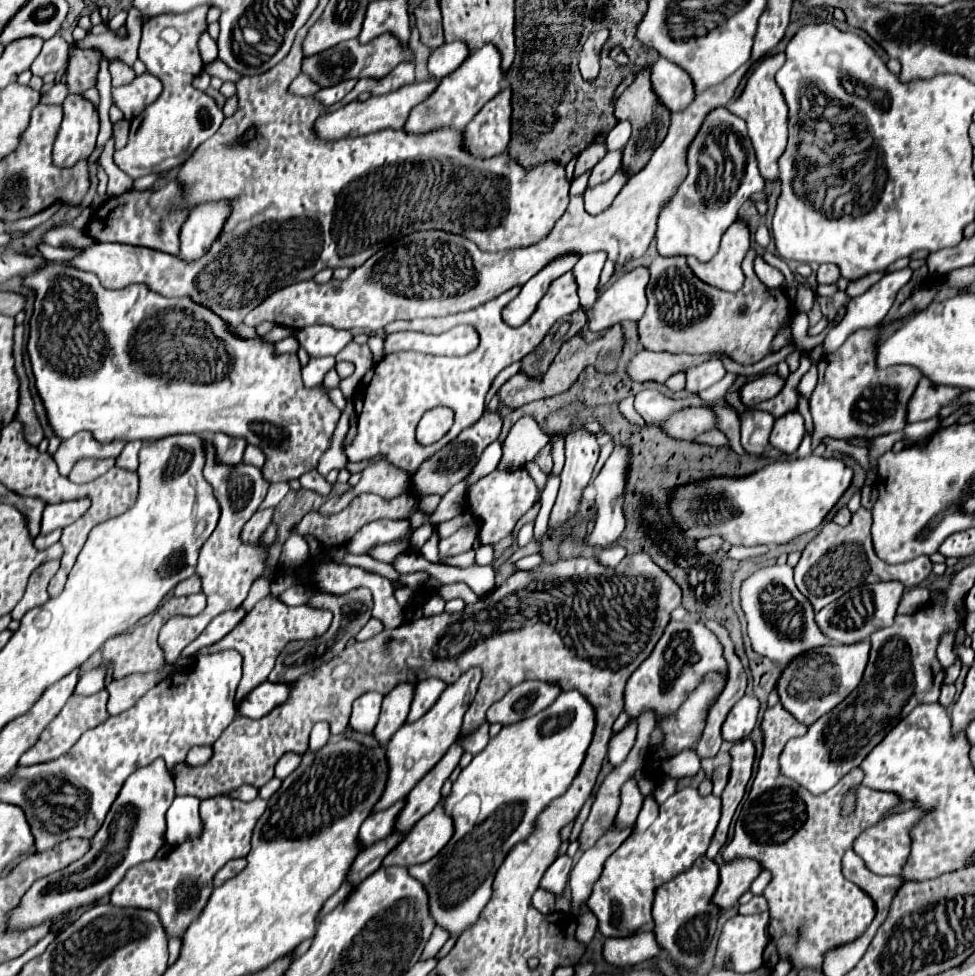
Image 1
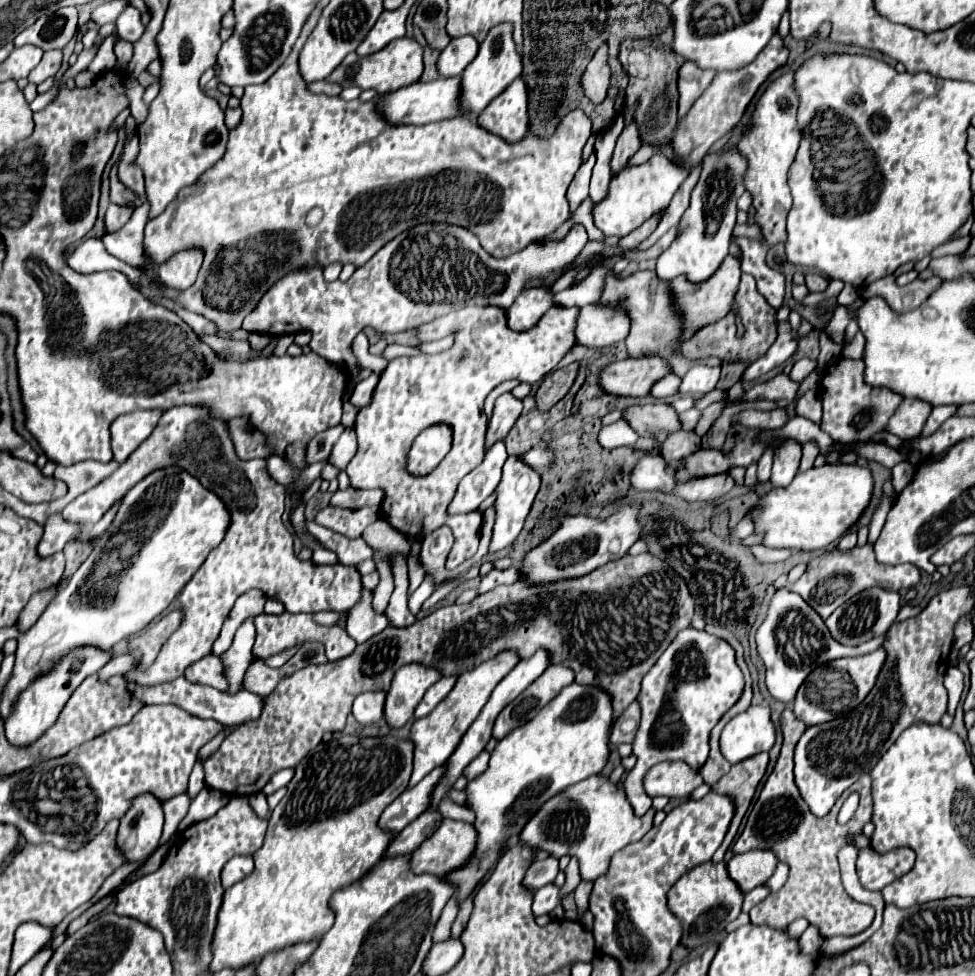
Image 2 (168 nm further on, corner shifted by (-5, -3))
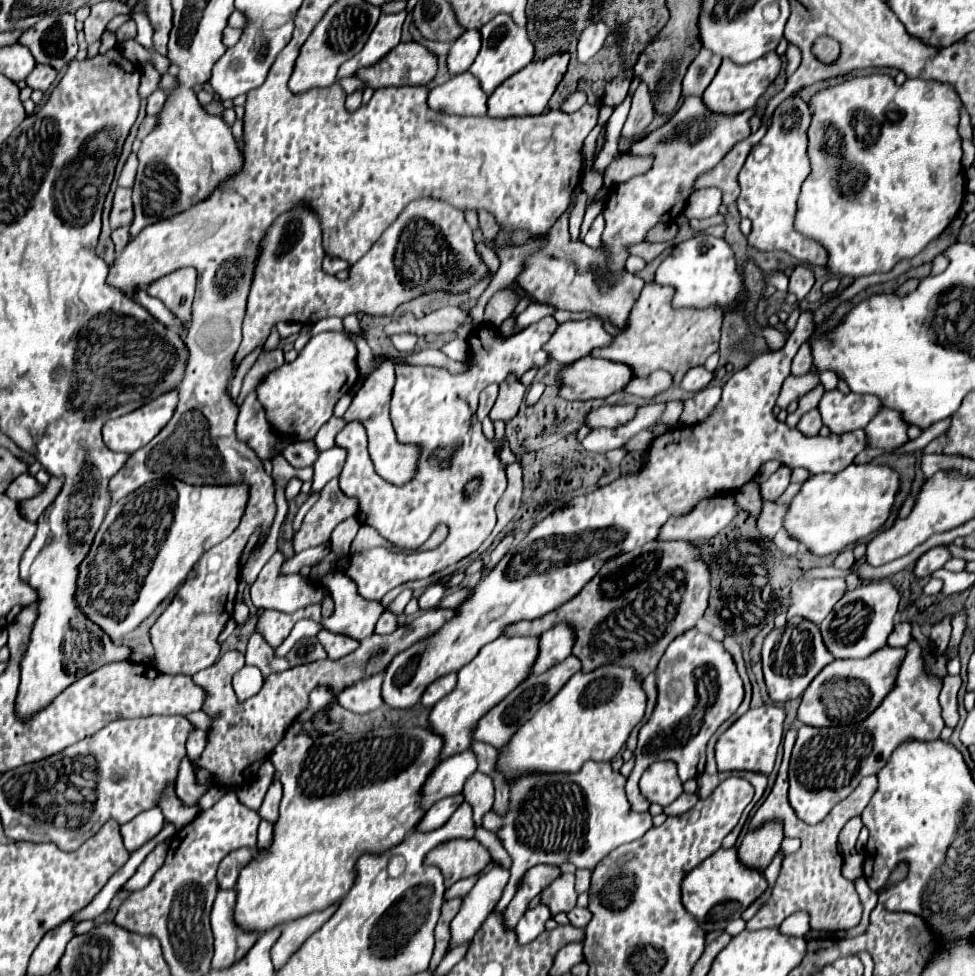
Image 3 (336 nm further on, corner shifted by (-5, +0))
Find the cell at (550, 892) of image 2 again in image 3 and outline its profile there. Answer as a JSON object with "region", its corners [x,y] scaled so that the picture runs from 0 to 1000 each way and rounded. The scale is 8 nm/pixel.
{"region":[[[551,928],[547,932],[541,932],[536,936],[536,941],[532,943],[532,947],[528,949],[530,967],[538,969],[538,967],[547,965],[559,953],[559,945],[563,941],[565,941],[565,936],[563,936],[563,932],[559,928]]]}

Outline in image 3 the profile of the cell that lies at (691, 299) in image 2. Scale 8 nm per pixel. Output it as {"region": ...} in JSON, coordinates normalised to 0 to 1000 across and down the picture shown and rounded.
{"region":[[[668,289],[662,291],[641,336],[625,355],[608,359],[606,363],[643,373],[649,387],[664,387],[672,379],[684,379],[690,385],[690,393],[696,395],[707,377],[719,375],[735,359],[739,330],[742,326],[737,326],[737,318],[688,318],[688,293]]]}

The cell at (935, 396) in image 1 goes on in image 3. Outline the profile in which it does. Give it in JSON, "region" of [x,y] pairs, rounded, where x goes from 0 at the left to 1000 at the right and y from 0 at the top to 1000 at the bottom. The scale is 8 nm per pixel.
{"region":[[[904,418],[902,424],[887,436],[889,457],[916,463],[932,451],[930,439],[932,436],[922,428],[922,424],[918,424],[918,420]]]}

